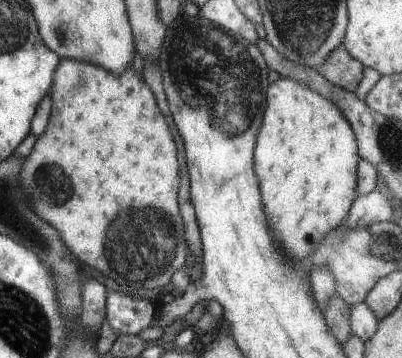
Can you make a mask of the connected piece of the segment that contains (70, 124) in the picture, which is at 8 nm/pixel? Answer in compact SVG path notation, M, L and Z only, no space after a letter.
M61 60L51 88L53 108L47 130L35 141L33 152L23 162L19 184L23 184L23 196L27 196L31 210L41 220L47 220L59 232L63 244L79 260L87 262L91 270L98 274L105 272L104 275L115 278L122 288L141 290L162 286L169 290L171 276L185 267L188 254L185 228L177 206L177 190L181 186L178 150L155 104L153 90L131 68L111 76L105 68L101 70L77 60Z

